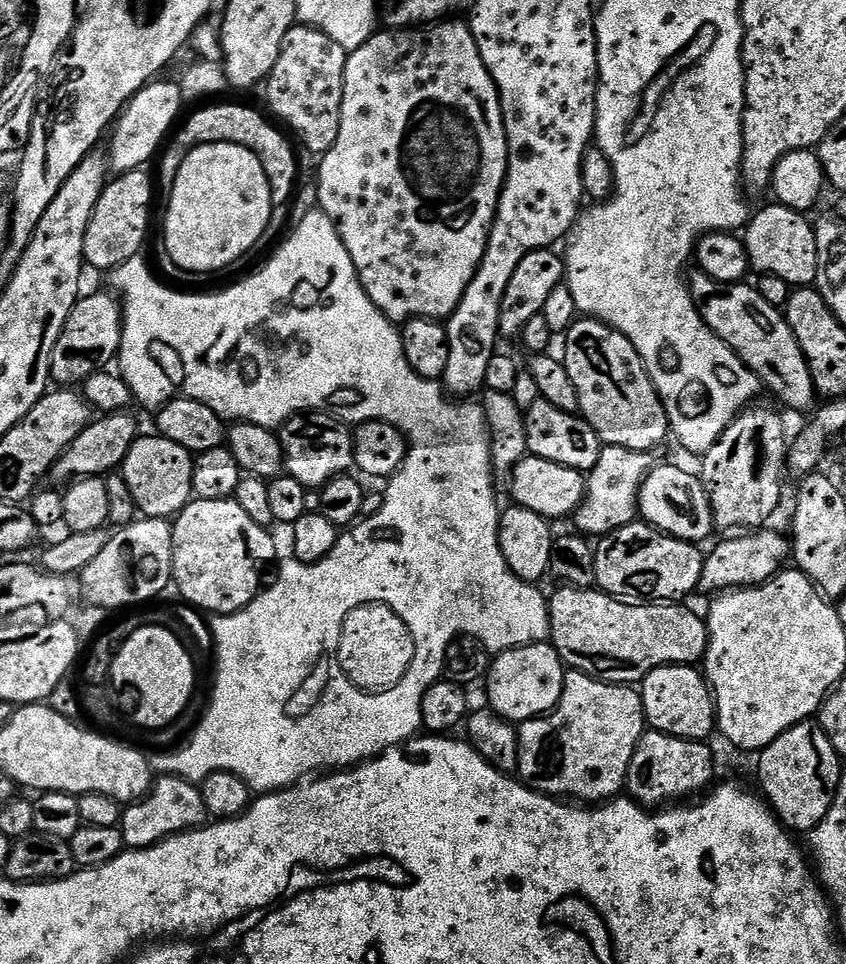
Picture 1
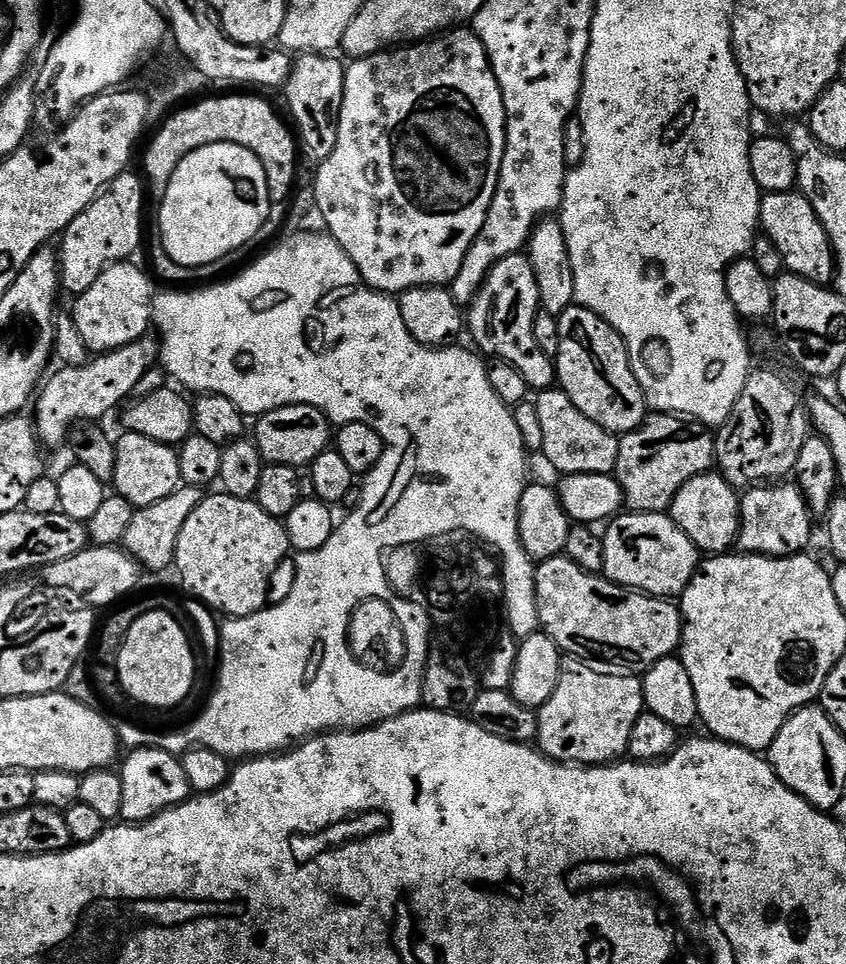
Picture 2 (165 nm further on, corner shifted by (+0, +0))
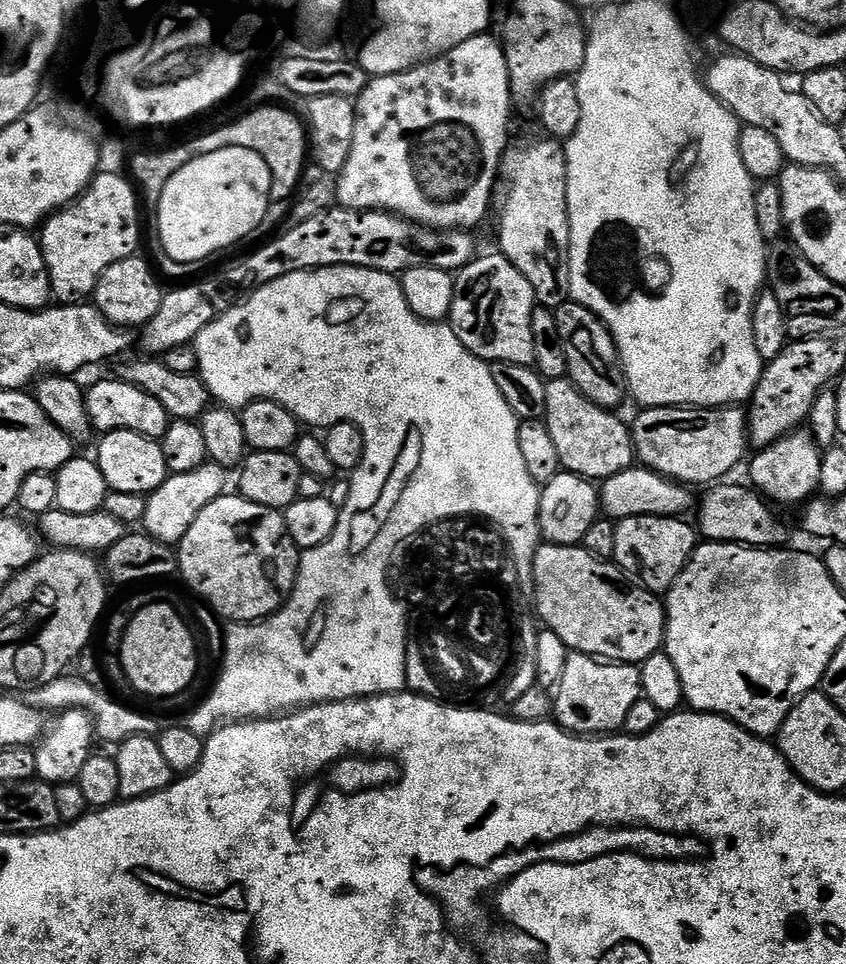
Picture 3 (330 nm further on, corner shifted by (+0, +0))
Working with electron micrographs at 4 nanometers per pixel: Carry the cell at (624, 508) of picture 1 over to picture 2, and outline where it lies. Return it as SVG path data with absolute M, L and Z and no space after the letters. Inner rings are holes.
M653 411L632 432L619 437L615 477L623 503L633 512L667 513L678 490L713 467L716 441L704 424Z

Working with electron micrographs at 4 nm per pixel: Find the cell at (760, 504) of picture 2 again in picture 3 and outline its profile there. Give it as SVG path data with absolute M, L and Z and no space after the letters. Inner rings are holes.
M807 430L790 432L770 447L759 449L755 455L751 457L752 465L750 465L751 460L747 465L748 472L752 475L751 487L763 493L773 505L797 504L800 506L817 495L822 474L820 461L822 449L811 432Z

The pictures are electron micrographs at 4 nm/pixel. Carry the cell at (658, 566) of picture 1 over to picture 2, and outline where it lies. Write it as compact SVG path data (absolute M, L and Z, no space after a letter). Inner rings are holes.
M633 512L628 516L620 514L607 525L608 533L603 533L604 567L603 575L613 584L625 590L642 592L653 598L676 598L684 593L690 578L694 578L702 553L696 544L672 521L671 515L663 512Z

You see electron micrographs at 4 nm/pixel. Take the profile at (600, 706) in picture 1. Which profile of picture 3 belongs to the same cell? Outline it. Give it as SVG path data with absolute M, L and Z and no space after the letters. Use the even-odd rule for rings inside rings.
M572 652L566 658L566 670L554 689L554 720L565 732L579 734L585 738L595 738L605 734L616 734L626 722L626 714L634 702L642 698L640 670L634 664L601 662L595 656L586 656L582 652Z

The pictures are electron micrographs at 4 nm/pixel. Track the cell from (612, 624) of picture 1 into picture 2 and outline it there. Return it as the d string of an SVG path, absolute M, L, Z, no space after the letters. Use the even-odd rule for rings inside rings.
M561 554L536 564L538 618L545 636L559 646L561 653L584 661L598 674L640 676L679 649L684 635L680 609L671 599L653 598L642 592L625 591L618 584L595 572L584 572L573 560Z

